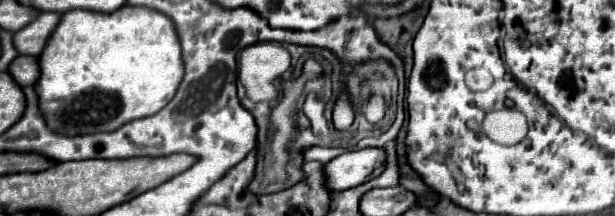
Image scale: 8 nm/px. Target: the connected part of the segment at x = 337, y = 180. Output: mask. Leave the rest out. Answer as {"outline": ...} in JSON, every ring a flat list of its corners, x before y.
{"outline":[[365,147,357,151,347,151,325,165,325,175,329,175,329,187,333,191,343,191,375,179,383,173,387,165,387,153,379,147]]}

